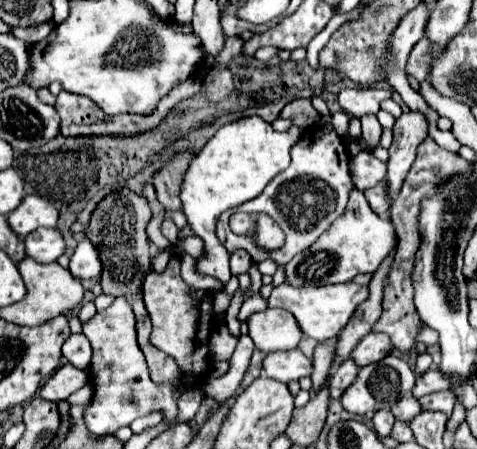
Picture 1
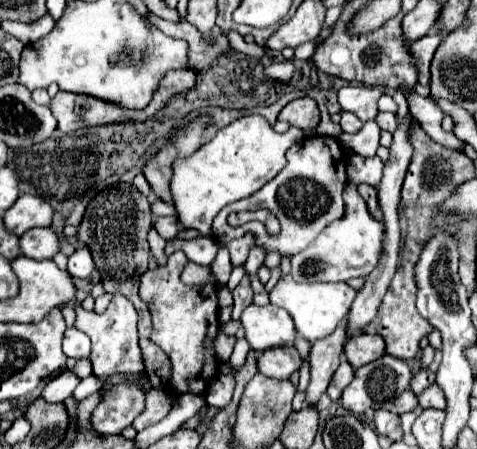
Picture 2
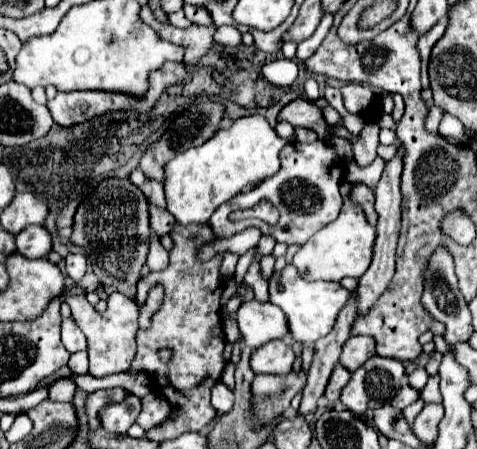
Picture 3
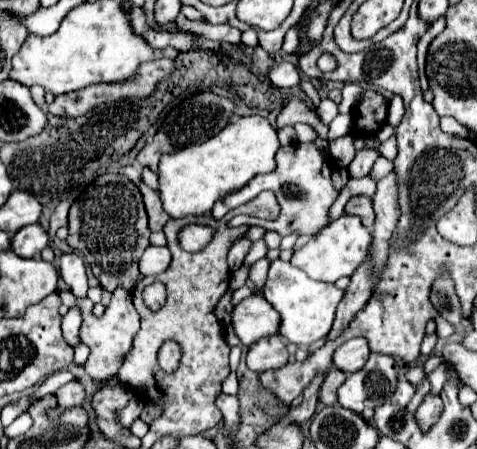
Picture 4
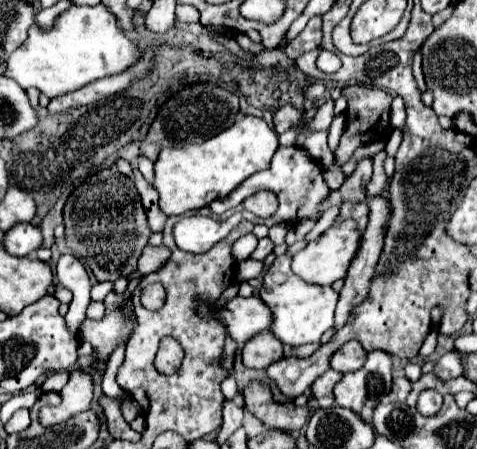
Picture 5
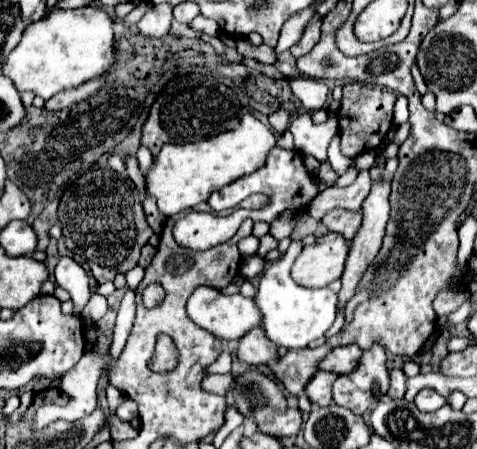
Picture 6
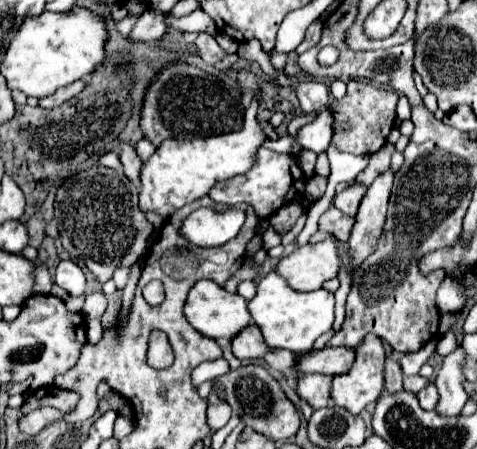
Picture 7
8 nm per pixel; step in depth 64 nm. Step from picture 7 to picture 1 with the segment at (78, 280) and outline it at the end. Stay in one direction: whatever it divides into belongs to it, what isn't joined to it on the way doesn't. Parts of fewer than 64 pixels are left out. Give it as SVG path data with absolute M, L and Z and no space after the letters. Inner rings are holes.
M82 240L76 246L74 256L70 258L70 272L74 278L94 278L100 276L100 258L98 258L98 250L90 244L90 240ZM70 334L68 340L62 346L62 354L68 358L70 364L76 368L86 368L90 366L90 344L84 334Z

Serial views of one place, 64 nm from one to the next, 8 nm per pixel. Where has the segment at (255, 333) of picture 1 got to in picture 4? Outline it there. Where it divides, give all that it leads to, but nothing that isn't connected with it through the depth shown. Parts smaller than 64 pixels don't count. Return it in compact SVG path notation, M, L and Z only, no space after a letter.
M252 294L232 310L232 328L244 346L250 346L264 336L278 334L278 324L278 312L260 294Z

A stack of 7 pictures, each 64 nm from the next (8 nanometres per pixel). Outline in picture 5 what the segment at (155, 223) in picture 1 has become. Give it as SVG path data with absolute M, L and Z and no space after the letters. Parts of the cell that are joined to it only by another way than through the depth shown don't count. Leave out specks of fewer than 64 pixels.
M146 244L144 250L142 250L142 256L138 260L138 270L142 272L142 276L158 270L170 256L170 250L166 246L152 246L152 244Z

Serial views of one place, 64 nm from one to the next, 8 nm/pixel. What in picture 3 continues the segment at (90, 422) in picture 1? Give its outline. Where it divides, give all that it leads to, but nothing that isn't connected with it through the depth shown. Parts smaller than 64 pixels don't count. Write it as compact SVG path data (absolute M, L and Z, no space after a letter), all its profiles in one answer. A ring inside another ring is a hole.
M114 292L108 298L108 308L104 314L98 314L92 304L86 300L86 294L66 294L66 304L72 310L72 316L76 316L76 324L78 328L84 332L86 340L88 340L88 358L90 358L90 370L88 374L102 378L102 376L110 376L110 374L118 374L118 372L126 372L130 368L130 362L136 354L136 342L134 336L138 332L138 306L134 300L130 300L128 296ZM128 394L124 402L108 404L100 412L102 426L108 432L126 432L136 422L136 416L140 414L140 408L142 408L142 400L136 398L134 394Z

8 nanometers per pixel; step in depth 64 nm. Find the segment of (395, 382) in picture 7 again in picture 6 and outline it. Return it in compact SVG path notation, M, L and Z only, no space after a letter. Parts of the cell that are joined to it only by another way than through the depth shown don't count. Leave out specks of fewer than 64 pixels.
M390 370L390 390L388 396L390 398L402 398L406 392L406 376L402 370Z

